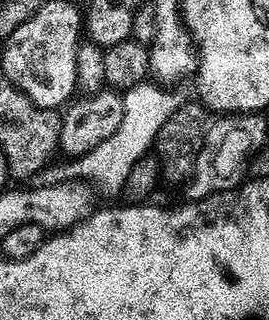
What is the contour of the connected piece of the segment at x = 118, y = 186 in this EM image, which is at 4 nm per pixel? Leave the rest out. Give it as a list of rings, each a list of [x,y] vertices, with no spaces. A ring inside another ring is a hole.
[[[153,82],[136,84],[134,88],[124,89],[123,122],[119,122],[119,130],[115,130],[115,134],[111,134],[107,142],[99,142],[99,146],[95,146],[95,150],[91,150],[86,156],[66,159],[69,168],[65,168],[65,172],[69,172],[69,176],[74,180],[98,180],[107,195],[113,196],[116,192],[118,195],[125,187],[131,166],[135,166],[135,162],[139,162],[139,158],[146,156],[154,147],[163,122],[167,122],[173,113],[174,101],[169,101],[169,96],[165,92],[168,91]]]

